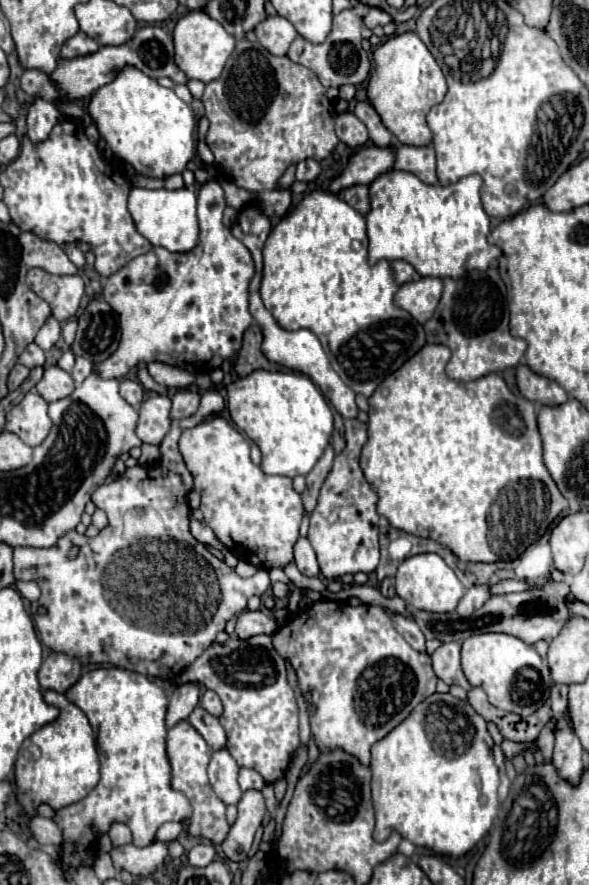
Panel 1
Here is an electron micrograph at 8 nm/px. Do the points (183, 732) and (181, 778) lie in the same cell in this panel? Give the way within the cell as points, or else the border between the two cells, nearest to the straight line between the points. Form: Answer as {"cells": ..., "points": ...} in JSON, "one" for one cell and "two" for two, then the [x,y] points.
{"cells":"one","points":[[176,755]]}

